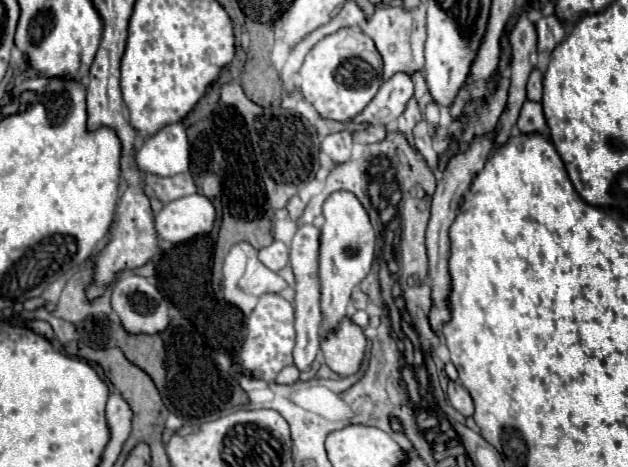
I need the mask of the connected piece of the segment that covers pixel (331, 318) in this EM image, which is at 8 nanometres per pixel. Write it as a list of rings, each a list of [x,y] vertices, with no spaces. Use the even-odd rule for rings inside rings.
[[[350,191],[332,193],[324,205],[324,225],[320,227],[320,249],[318,249],[318,269],[320,269],[320,339],[332,333],[340,321],[348,315],[348,303],[352,289],[370,273],[374,261],[376,233],[368,219],[366,209],[358,197]]]

